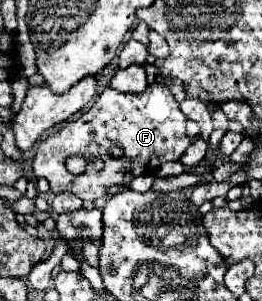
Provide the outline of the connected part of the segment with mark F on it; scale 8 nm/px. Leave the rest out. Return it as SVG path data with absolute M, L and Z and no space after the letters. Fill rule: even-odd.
M149 84L145 92L141 94L121 94L113 88L105 88L97 100L93 102L93 106L83 112L77 120L71 120L67 124L63 124L59 130L55 132L49 132L45 134L41 140L39 140L39 148L37 148L37 154L33 158L33 166L35 166L35 176L37 178L47 178L49 180L49 186L55 194L59 192L71 192L75 196L79 196L81 200L99 200L99 198L107 198L107 190L111 186L117 186L117 184L125 184L125 182L131 182L135 176L141 176L141 174L153 174L153 170L157 170L161 164L165 162L171 162L171 160L179 160L179 156L187 150L189 146L189 136L185 134L185 114L179 110L179 102L173 98L173 94L169 92L169 88L165 84ZM95 142L99 144L99 150L101 150L101 160L105 162L103 168L95 168L91 162L93 162L93 156L89 156L89 164L87 164L87 170L81 174L81 176L73 176L67 168L65 168L65 160L67 156L75 154L75 152L87 152L87 146ZM113 146L121 146L123 148L123 156L119 158L111 158L107 152L109 148Z

